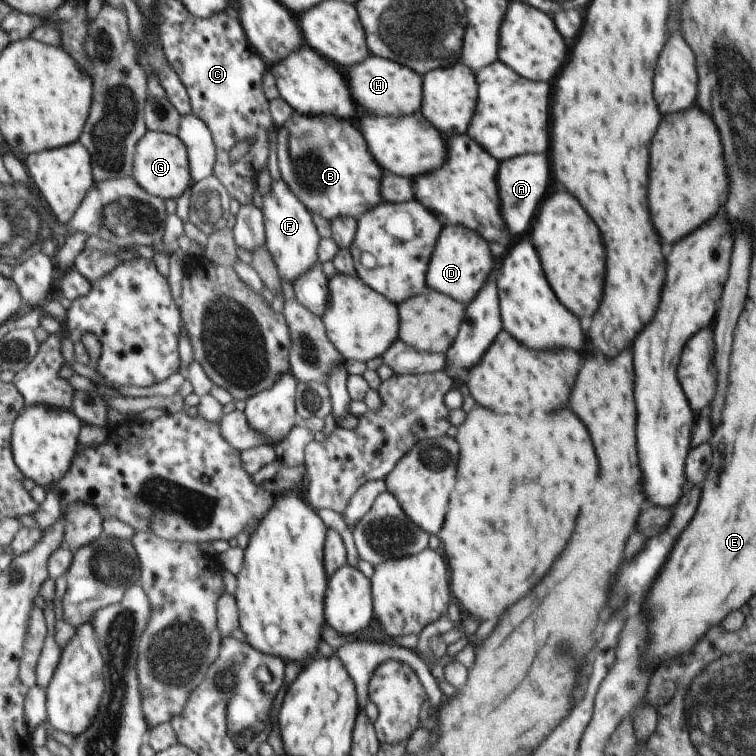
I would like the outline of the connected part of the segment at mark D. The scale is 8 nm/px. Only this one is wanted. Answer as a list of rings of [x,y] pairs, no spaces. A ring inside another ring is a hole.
[[[445,225],[428,264],[426,285],[430,290],[446,294],[462,305],[468,305],[492,274],[495,255],[497,253],[494,246],[481,238],[480,234],[461,225]]]

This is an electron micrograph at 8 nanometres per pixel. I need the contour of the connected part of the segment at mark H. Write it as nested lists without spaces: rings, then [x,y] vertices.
[[[370,54],[363,62],[350,68],[346,82],[352,101],[368,114],[400,117],[420,111],[421,76],[399,63]]]

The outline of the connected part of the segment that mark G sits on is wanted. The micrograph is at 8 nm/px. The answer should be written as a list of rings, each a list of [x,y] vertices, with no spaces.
[[[147,131],[136,144],[131,177],[148,194],[162,200],[177,199],[190,184],[190,160],[187,148],[177,135],[163,131]]]

